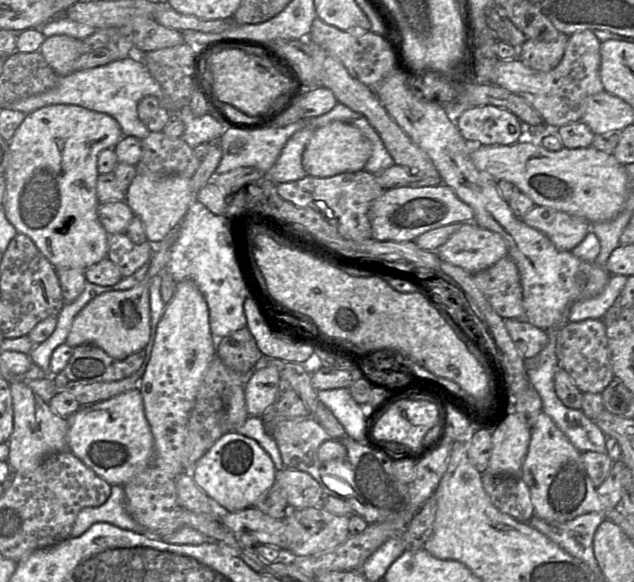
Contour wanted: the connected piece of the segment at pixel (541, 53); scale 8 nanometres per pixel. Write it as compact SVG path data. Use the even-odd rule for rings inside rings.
M564 33L549 42L528 39L518 48L518 58L533 70L549 72L561 62L568 40Z

